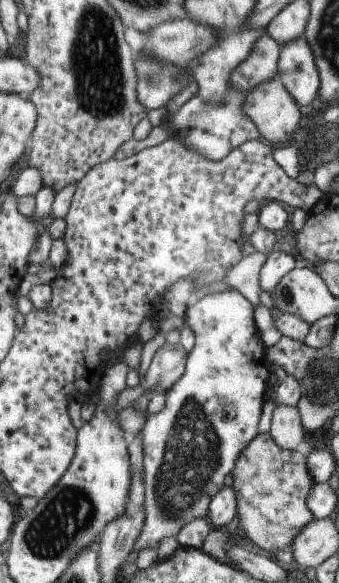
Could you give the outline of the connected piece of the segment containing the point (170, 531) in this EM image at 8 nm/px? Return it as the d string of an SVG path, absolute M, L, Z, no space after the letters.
M222 291L222 293L213 293L212 295L206 295L202 301L185 311L185 321L192 327L192 333L196 335L196 344L194 350L188 357L188 364L186 372L182 375L182 379L178 381L166 394L167 403L163 411L160 413L148 415L146 427L144 428L144 463L146 469L146 481L145 481L145 499L146 499L146 525L144 525L144 531L142 531L142 537L138 537L134 550L137 552L142 549L159 549L160 541L166 539L166 537L177 537L178 533L188 525L192 523L194 519L198 517L206 517L209 515L210 505L213 503L214 497L222 490L224 483L226 483L226 477L233 474L236 468L238 459L241 458L242 451L246 450L246 447L250 446L252 439L258 435L258 427L260 427L260 417L262 417L262 411L264 411L264 395L266 395L266 387L268 387L268 381L270 381L271 369L270 363L268 363L268 355L266 355L266 347L261 340L260 331L256 329L256 323L254 323L254 307L252 303L240 293L240 291Z

